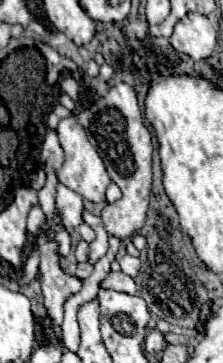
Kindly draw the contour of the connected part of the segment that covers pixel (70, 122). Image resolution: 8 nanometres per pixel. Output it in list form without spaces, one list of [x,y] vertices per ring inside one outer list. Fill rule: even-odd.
[[[69,116],[69,118],[63,118],[57,126],[57,134],[59,134],[59,142],[65,150],[65,162],[63,166],[57,170],[57,178],[61,184],[65,184],[67,188],[75,190],[79,196],[83,196],[85,200],[91,200],[91,202],[105,202],[105,188],[109,186],[111,178],[107,176],[107,170],[105,170],[105,164],[101,160],[101,156],[97,154],[97,150],[91,146],[87,134],[85,134],[85,128],[77,122],[75,116]]]

